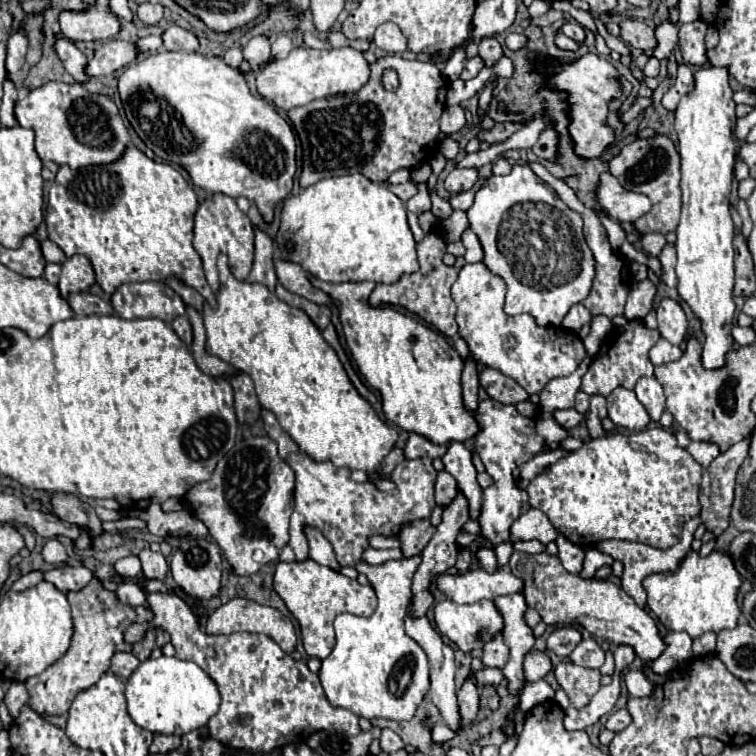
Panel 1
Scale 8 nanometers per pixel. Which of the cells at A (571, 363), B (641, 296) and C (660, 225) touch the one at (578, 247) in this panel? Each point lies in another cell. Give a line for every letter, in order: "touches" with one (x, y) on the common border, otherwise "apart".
A: touches (504, 300)
B: apart
C: apart

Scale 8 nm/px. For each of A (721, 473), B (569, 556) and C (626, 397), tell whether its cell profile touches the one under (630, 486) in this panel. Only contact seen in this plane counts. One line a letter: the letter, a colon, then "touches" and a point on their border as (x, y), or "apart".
A: touches (698, 491)
B: touches (571, 541)
C: touches (634, 431)

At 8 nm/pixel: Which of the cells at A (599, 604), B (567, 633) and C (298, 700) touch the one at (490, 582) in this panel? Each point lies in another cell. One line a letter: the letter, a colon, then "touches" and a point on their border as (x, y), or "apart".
A: touches (513, 573)
B: apart
C: apart

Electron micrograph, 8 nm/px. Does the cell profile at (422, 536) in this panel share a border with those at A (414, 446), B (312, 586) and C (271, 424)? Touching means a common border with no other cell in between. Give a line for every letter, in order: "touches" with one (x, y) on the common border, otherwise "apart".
A: apart
B: apart
C: touches (411, 522)

